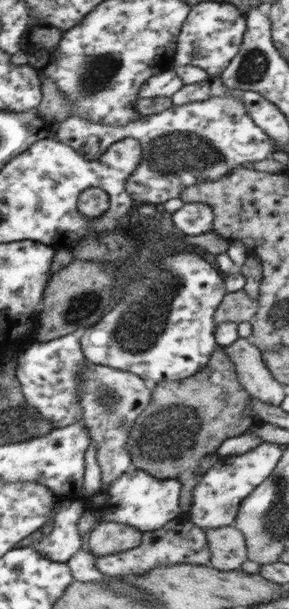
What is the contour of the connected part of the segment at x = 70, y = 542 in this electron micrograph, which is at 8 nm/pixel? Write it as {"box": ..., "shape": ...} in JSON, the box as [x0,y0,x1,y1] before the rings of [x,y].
{"box":[40,500,84,563],"shape":[[[68,500],[54,510],[54,526],[41,537],[40,546],[50,561],[67,563],[82,548],[78,519],[84,513],[84,505],[82,501]]]}

